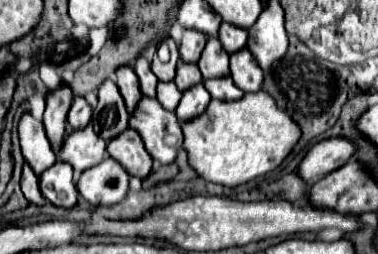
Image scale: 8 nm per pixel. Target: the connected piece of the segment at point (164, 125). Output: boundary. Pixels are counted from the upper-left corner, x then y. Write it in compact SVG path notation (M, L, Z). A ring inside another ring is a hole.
M143 97L135 115L131 117L131 127L141 135L145 149L159 165L171 165L177 159L177 151L183 143L181 121L175 113L165 111L157 99Z

